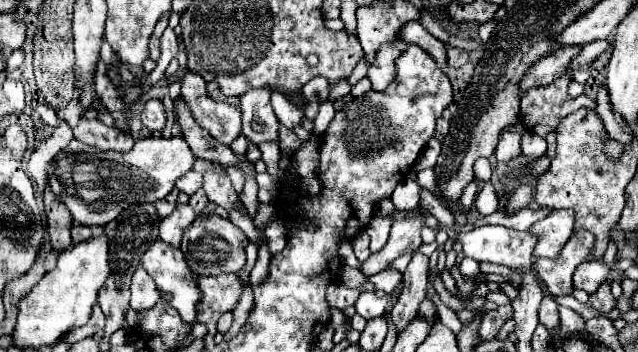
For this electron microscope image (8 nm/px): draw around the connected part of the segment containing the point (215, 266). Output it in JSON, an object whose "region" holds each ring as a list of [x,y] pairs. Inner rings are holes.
{"region":[[[211,213],[199,215],[193,225],[183,231],[181,251],[183,257],[187,257],[187,265],[191,265],[191,271],[199,277],[205,277],[219,273],[239,273],[245,267],[245,245],[247,237],[239,227],[235,227],[229,219]]]}

